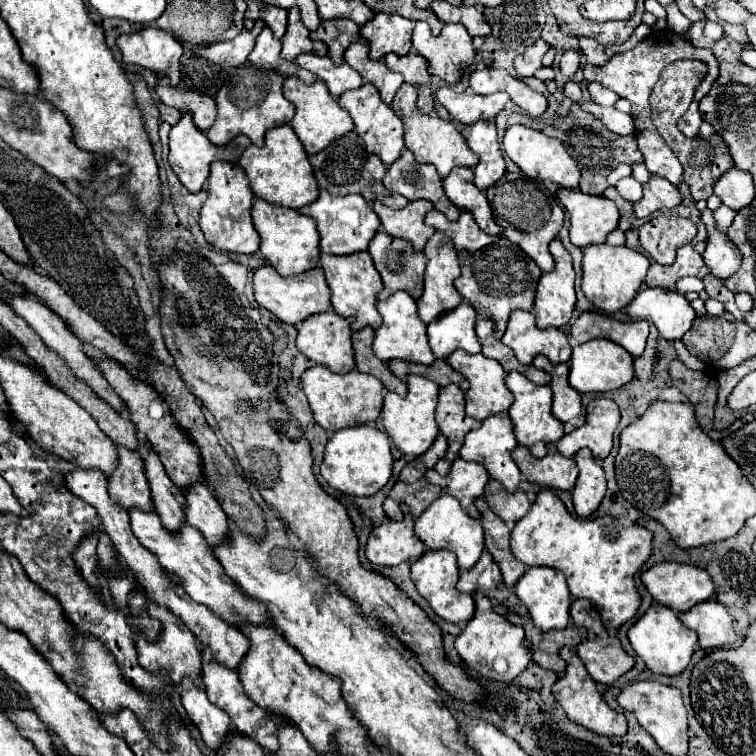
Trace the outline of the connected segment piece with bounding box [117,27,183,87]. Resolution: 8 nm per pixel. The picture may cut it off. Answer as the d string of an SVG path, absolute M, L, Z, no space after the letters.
M145 27L131 35L121 35L117 47L123 53L123 63L145 67L159 77L169 77L171 85L179 85L179 59L183 47L169 33L157 27Z

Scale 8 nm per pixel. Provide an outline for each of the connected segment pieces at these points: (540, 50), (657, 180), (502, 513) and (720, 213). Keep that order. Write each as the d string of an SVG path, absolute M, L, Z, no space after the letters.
M539 39L531 47L527 47L525 53L517 55L515 57L515 71L517 71L517 75L519 77L531 77L531 75L535 75L535 71L543 67L541 57L545 55L547 49L549 49L549 45L543 39Z
M651 175L651 179L647 183L643 183L643 199L633 203L635 215L639 219L649 217L651 213L655 213L657 209L663 207L677 207L681 203L681 195L679 189L675 185L671 185L667 179L659 177L659 175Z
M491 479L485 487L485 501L491 507L491 511L507 523L517 523L519 519L523 519L523 515L527 515L531 507L531 501L523 491L507 493L503 483L495 479Z
M719 205L719 209L715 209L717 225L719 225L723 231L727 231L727 227L731 225L731 221L733 221L733 217L735 217L735 215L737 215L737 211L733 211L733 209L725 207L725 205Z

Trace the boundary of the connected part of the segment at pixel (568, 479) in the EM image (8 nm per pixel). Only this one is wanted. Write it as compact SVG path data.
M517 445L511 455L529 483L571 491L577 481L577 463L571 457L563 457L555 445L547 445L547 455L543 459L533 457L531 451L523 445Z

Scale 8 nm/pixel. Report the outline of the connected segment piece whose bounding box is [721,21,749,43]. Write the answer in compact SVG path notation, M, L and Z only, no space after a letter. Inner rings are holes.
M721 21L721 25L723 25L723 29L725 29L725 35L733 37L735 41L739 41L739 43L747 43L747 41L749 41L747 35L745 35L745 27L743 27L743 25L731 25L731 23L727 23L727 21Z

